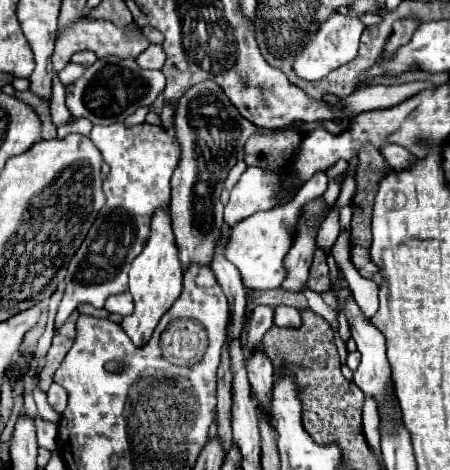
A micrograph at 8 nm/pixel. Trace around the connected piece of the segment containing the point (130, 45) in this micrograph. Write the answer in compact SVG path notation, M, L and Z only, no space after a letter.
M83 18L79 22L75 22L75 26L69 26L65 32L57 34L55 52L53 52L53 68L55 68L55 72L61 72L65 68L65 64L71 60L71 56L79 50L93 50L99 58L111 56L111 54L115 54L119 58L135 58L147 46L149 46L147 38L141 34L139 28L137 28L137 34L133 34L131 24L125 26L125 28L117 28L117 26L113 26L111 22L105 22L105 20L87 20L87 18Z

